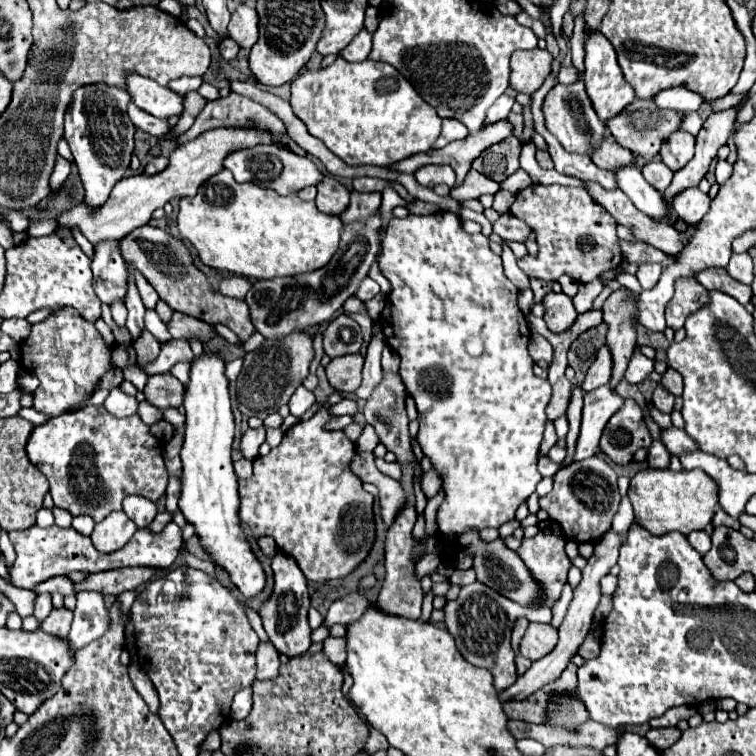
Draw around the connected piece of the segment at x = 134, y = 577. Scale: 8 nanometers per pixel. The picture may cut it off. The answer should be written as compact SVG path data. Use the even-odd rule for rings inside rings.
M121 567L121 569L113 569L113 571L91 573L83 583L77 585L77 591L101 589L101 593L105 593L105 595L119 595L123 591L139 589L139 585L147 583L157 573L159 571L153 567Z

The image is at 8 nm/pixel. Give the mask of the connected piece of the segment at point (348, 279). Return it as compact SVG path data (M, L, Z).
M375 213L369 221L357 221L357 225L345 225L339 251L325 269L303 273L297 277L277 277L269 281L255 281L245 297L251 309L251 321L255 329L267 339L283 339L293 331L307 331L315 325L323 325L335 317L347 297L351 297L361 281L367 277L371 263L379 255L379 229L381 217Z

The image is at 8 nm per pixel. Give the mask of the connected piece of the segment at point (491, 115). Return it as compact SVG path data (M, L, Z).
M503 93L503 95L493 103L493 107L487 111L487 121L485 121L485 123L493 123L493 121L499 121L499 119L507 119L513 103L515 103L515 99Z

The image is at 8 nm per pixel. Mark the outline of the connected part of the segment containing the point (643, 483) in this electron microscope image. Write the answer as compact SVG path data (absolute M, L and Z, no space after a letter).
M643 469L631 477L629 501L635 509L635 517L641 527L653 535L665 535L669 531L691 533L693 529L707 529L713 513L717 511L717 485L701 469L671 471L671 469Z

